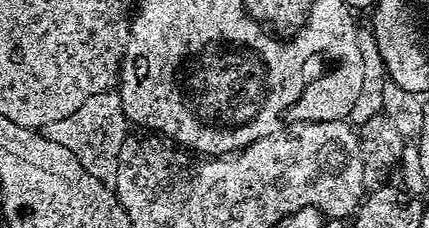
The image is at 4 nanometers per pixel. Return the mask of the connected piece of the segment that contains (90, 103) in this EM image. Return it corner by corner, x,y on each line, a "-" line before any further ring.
108,91
85,99
85,103
81,103
73,115
65,115
65,119
57,119
57,123
49,123
45,136
53,139
53,143
61,143
61,147
73,151
73,155
77,155
77,163
81,163
89,175
114,183
117,179
117,155
128,132
129,122
123,114
118,92

